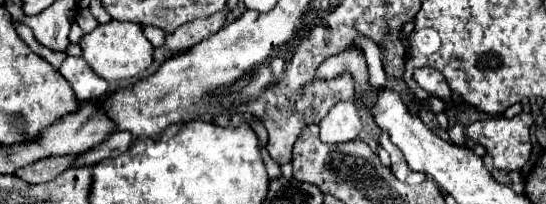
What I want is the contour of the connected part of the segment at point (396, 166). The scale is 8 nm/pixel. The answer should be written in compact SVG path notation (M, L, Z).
M381 134L381 146L389 152L389 156L391 156L391 172L393 172L393 176L397 178L397 180L401 180L401 182L405 182L405 184L421 184L423 180L425 180L425 176L423 174L417 174L417 172L413 172L413 170L409 170L409 166L407 166L407 162L405 162L405 158L403 158L403 154L401 154L401 150L397 150L397 146L393 146L391 142L389 142L389 138L385 138L385 134Z

